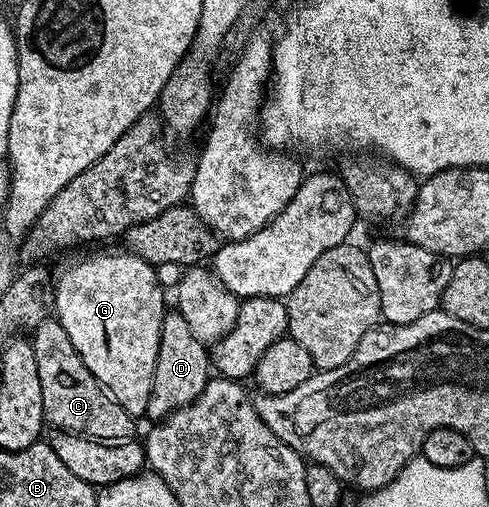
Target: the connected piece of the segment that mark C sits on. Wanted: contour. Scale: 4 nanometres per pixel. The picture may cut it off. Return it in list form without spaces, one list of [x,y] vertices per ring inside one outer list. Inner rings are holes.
[[[57,319],[41,322],[30,338],[33,355],[37,359],[37,376],[41,379],[41,403],[43,416],[48,426],[65,433],[77,433],[100,443],[122,443],[132,436],[137,425],[111,398],[111,394],[91,374],[81,359],[73,339],[65,335],[65,327]]]

